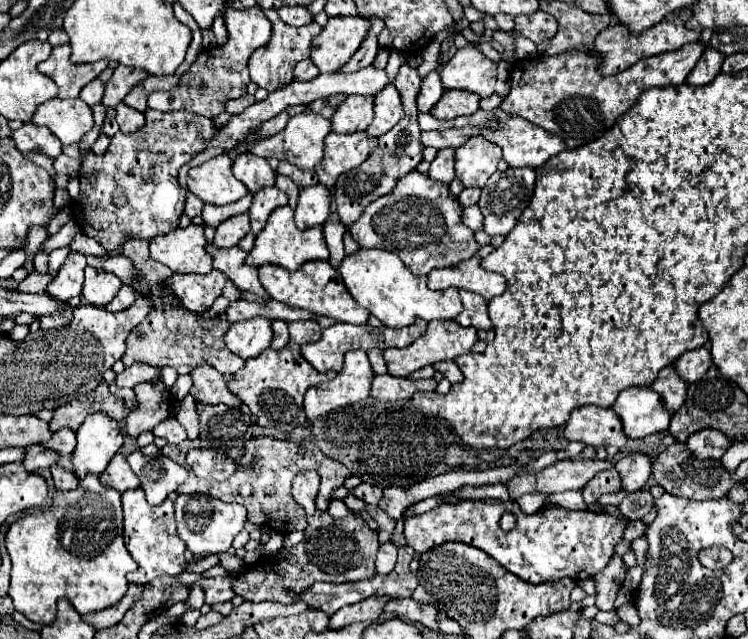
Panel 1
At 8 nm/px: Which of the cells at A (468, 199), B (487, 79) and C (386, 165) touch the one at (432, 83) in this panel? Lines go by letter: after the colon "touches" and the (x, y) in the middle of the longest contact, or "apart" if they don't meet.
A: apart
B: touches (440, 79)
C: touches (417, 94)

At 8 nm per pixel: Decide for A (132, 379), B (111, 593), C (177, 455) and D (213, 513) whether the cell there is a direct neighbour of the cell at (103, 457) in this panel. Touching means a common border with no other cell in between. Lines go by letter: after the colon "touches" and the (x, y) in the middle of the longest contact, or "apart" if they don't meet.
A: apart
B: touches (89, 474)
C: apart
D: apart

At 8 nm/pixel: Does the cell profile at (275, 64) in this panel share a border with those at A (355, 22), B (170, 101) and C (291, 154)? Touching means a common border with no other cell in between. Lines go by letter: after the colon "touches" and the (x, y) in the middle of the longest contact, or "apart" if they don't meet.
A: touches (312, 41)
B: touches (262, 45)
C: apart

